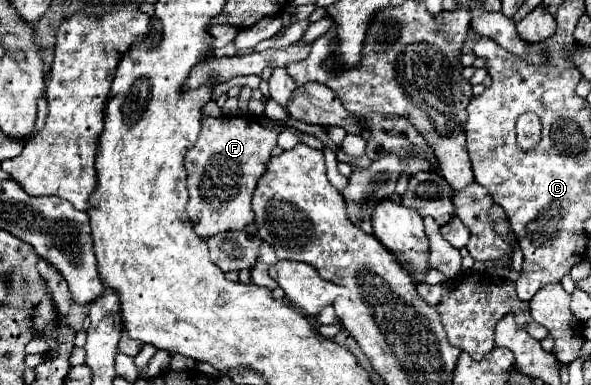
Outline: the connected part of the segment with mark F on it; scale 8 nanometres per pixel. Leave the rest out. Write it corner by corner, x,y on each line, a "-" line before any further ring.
255,115
203,117
197,143
185,155
189,205
187,213
197,235
211,237
219,231
235,231
253,221
251,197
267,171
271,149
277,145
277,131
267,129

